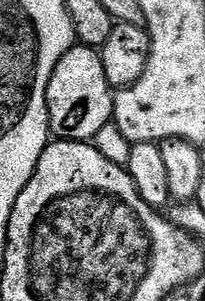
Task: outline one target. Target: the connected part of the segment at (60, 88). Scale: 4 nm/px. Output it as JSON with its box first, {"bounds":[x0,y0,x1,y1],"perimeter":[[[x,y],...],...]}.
{"bounds":[46,45,114,142],"perimeter":[[[89,45],[72,46],[50,75],[46,91],[48,100],[48,127],[59,140],[91,142],[112,121],[114,90],[102,71],[99,52]]]}

